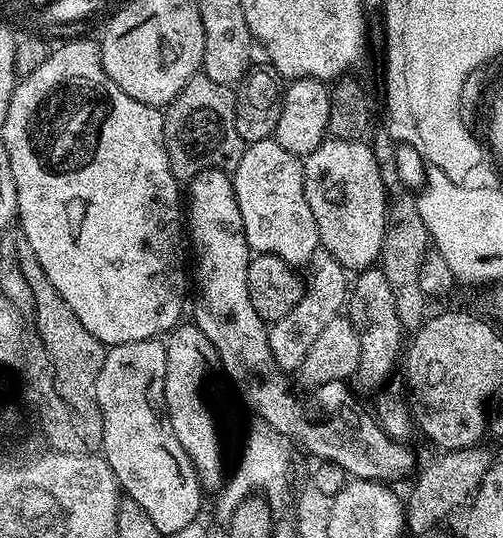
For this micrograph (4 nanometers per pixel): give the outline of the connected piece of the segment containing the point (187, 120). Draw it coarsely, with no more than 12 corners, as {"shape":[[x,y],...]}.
{"shape":[[192,77],[164,110],[178,182],[232,171],[247,142],[234,90]]}

